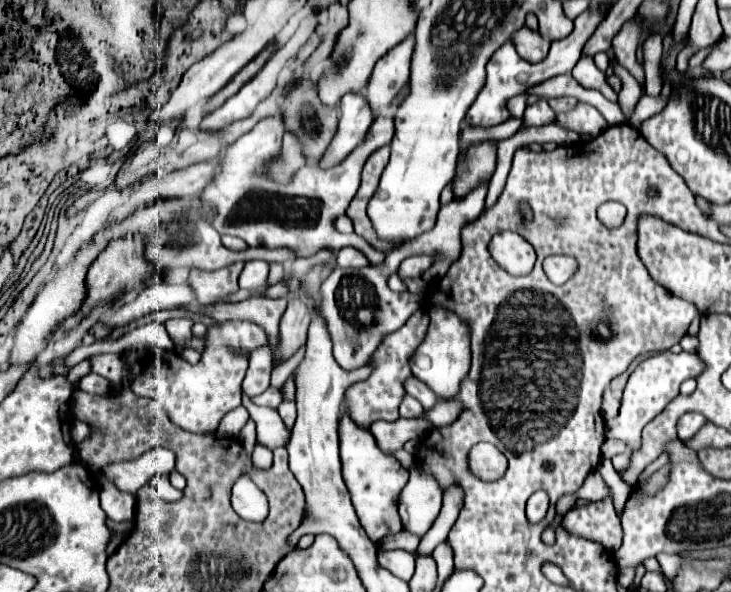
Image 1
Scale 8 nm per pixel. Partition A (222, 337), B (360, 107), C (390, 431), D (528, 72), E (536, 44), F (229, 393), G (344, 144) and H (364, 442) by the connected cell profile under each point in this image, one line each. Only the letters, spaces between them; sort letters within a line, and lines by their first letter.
A F
B G
C
D
E
H

